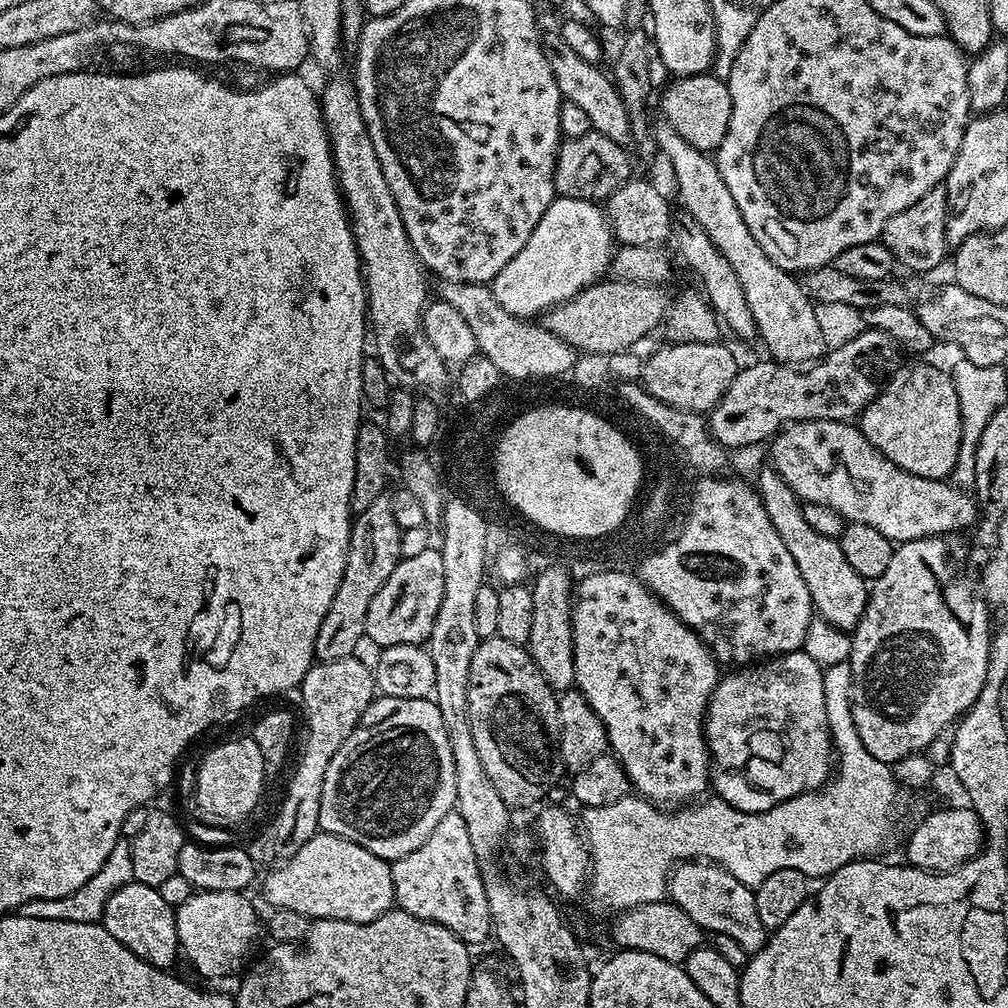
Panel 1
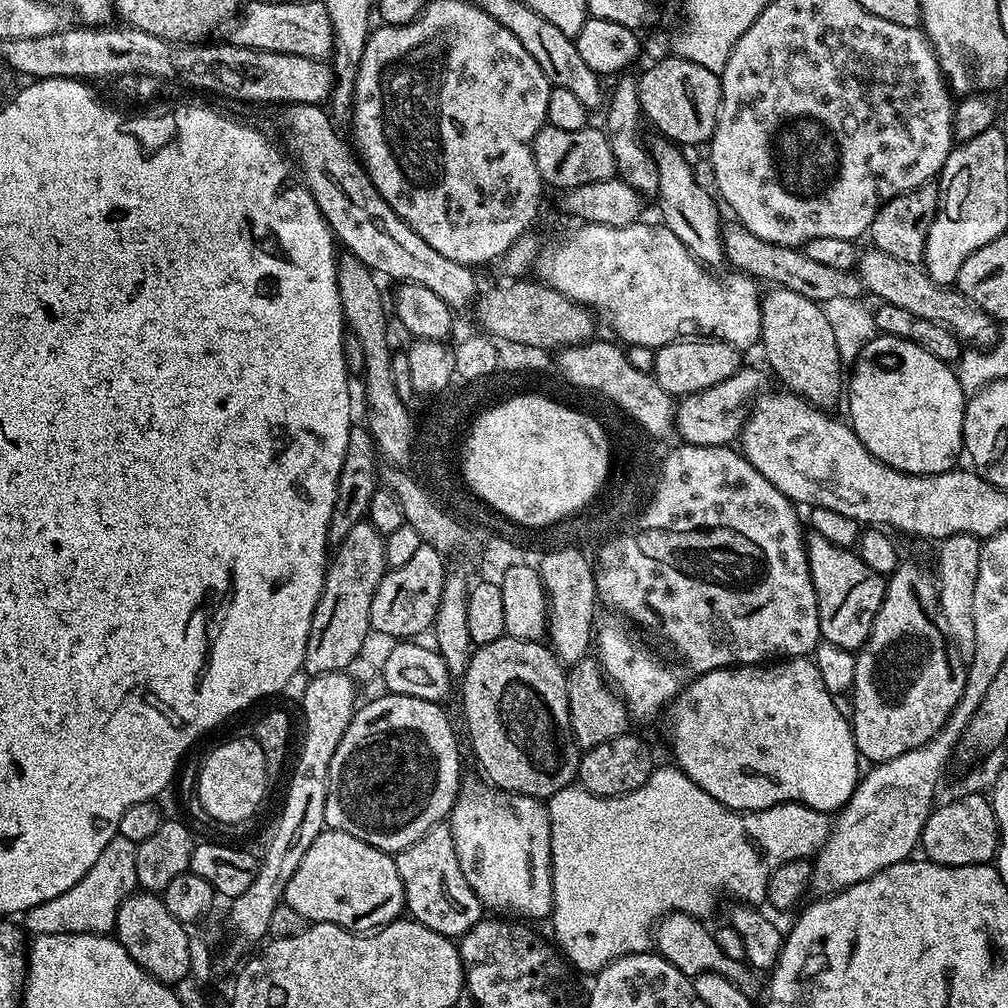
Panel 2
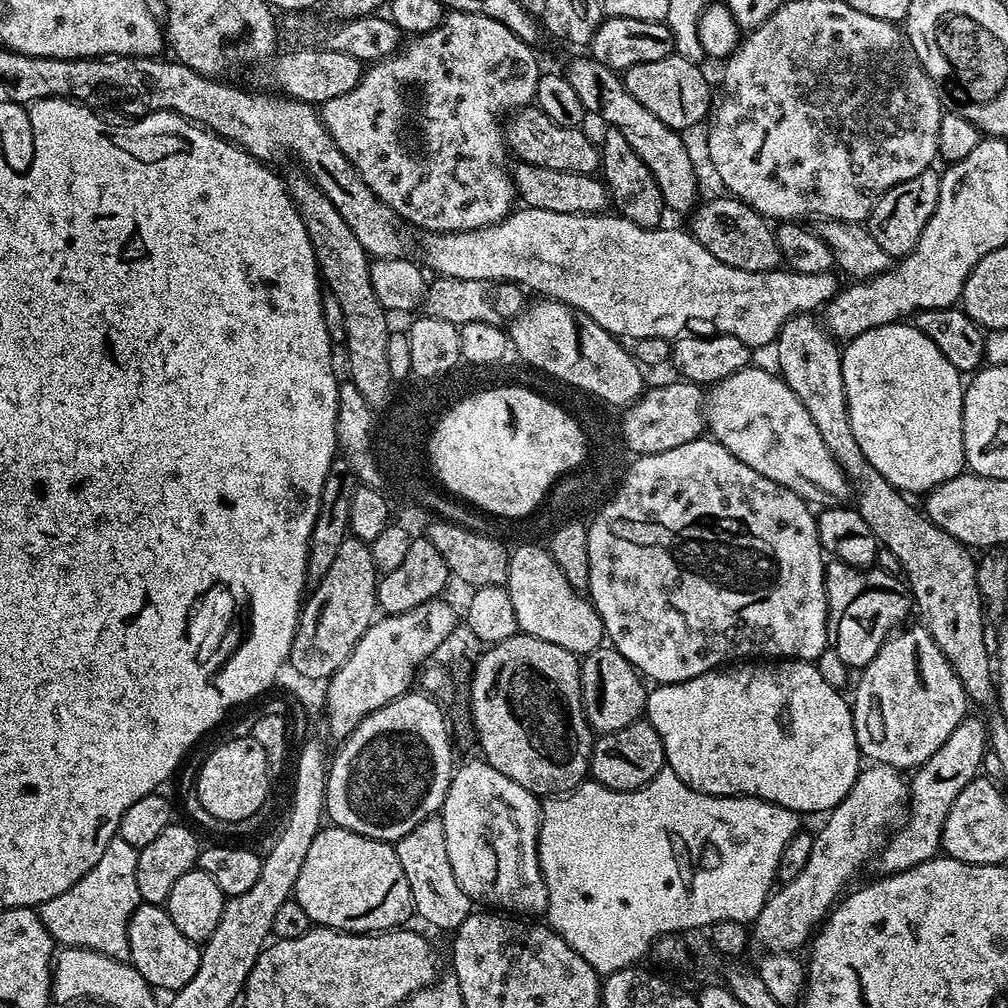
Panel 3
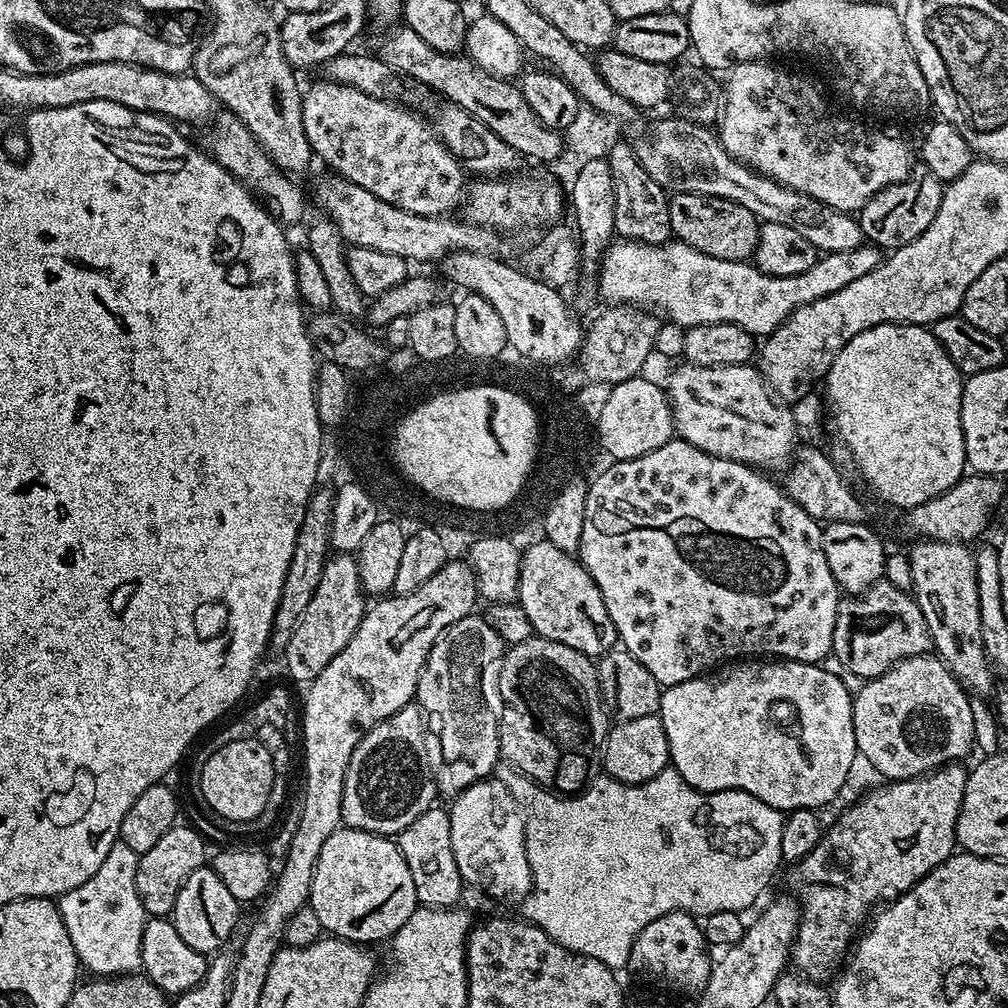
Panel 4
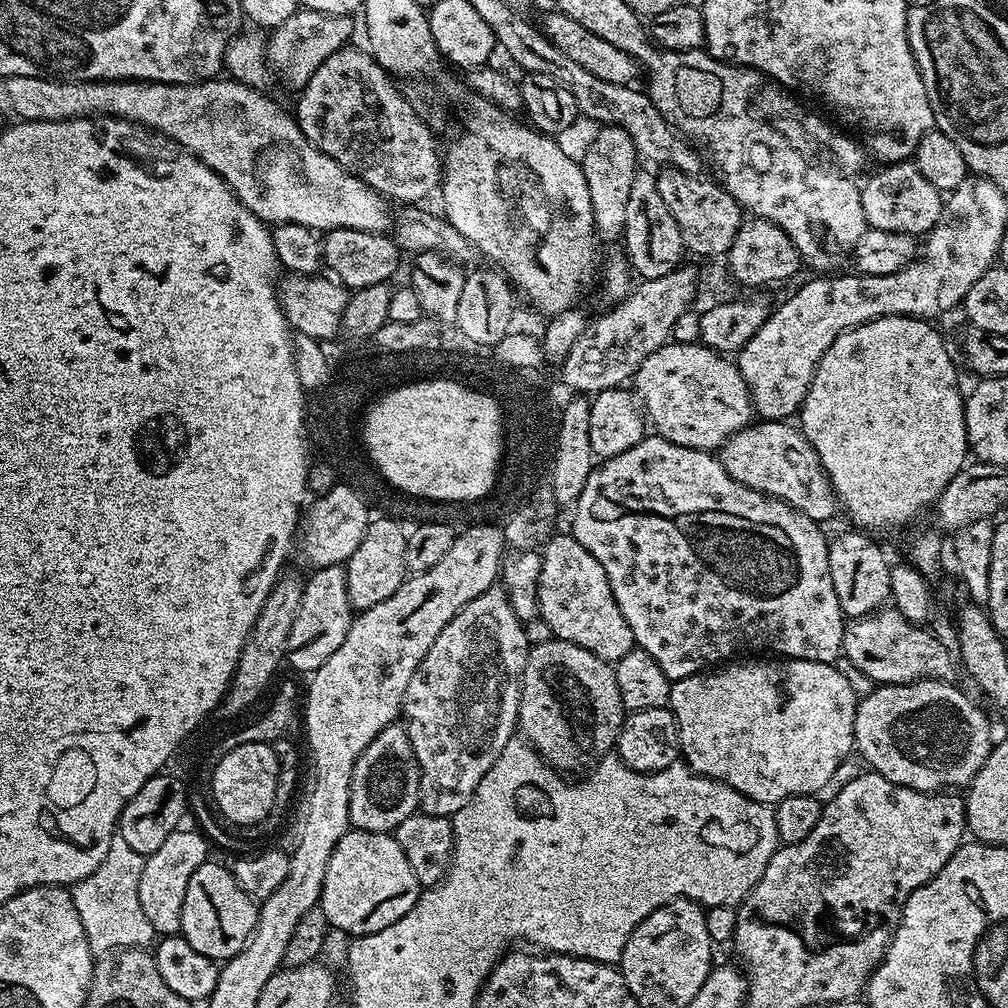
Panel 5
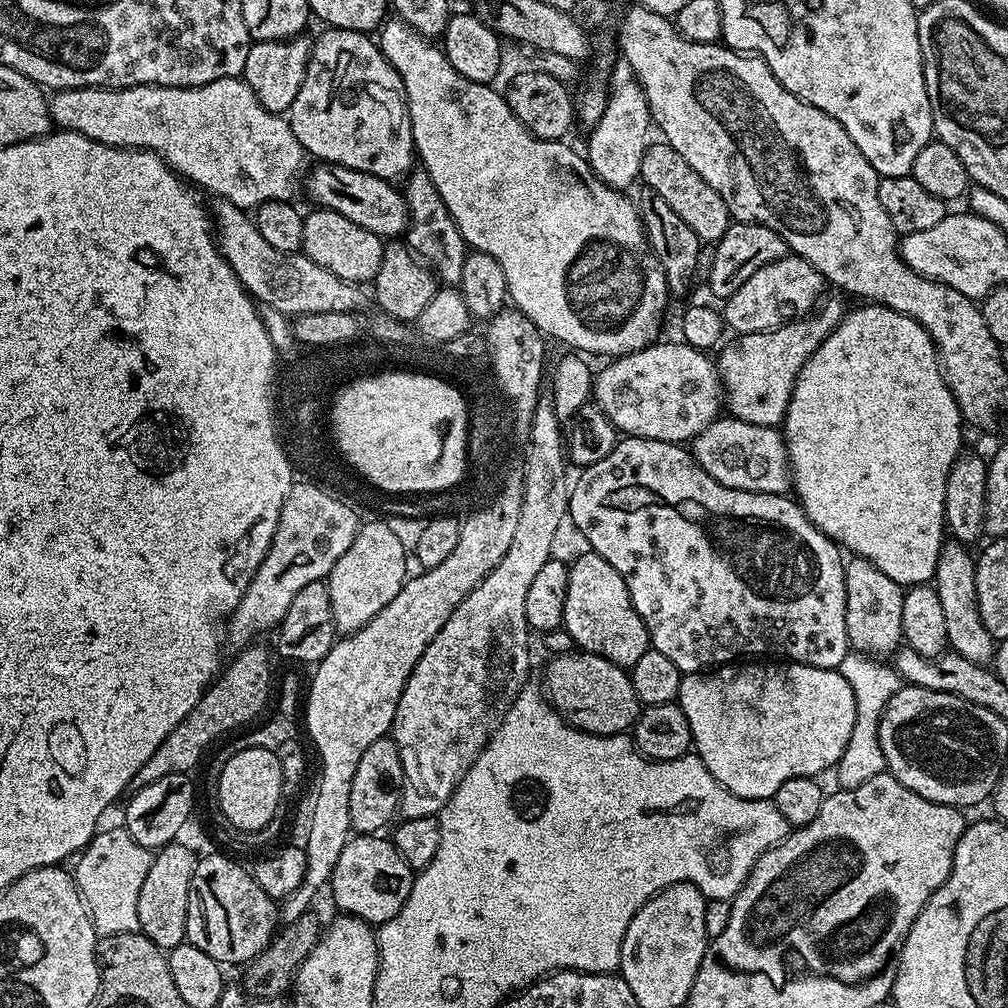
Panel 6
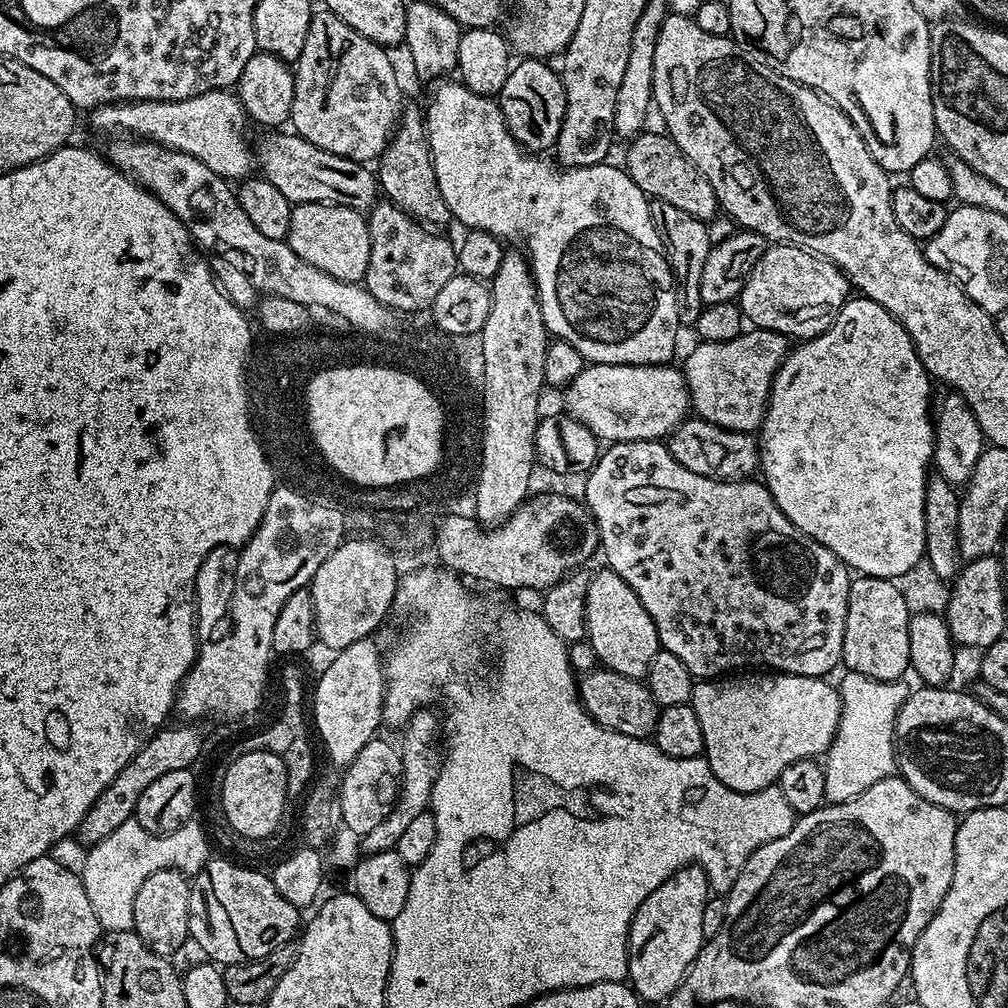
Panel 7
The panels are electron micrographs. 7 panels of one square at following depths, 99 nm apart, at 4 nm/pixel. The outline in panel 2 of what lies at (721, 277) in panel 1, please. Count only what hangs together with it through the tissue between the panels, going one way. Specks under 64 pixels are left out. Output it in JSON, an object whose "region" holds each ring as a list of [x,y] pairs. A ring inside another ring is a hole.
{"region":[[[656,138],[656,141],[651,141],[650,147],[654,166],[658,166],[658,191],[655,199],[660,200],[659,219],[664,227],[671,230],[674,238],[678,238],[678,242],[690,250],[692,257],[709,269],[719,269],[719,264],[725,263],[725,258],[722,219],[720,220],[720,212],[716,209],[717,197],[711,191],[708,193],[696,181],[696,172],[692,169],[691,162],[684,157],[685,149],[681,145]]]}

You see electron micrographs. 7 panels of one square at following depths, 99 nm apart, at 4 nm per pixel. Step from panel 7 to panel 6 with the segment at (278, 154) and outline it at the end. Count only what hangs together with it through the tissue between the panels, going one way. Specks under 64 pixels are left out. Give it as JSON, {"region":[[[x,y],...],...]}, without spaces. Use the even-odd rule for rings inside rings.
{"region":[[[337,164],[315,165],[317,168],[307,173],[306,192],[313,196],[319,207],[329,208],[331,212],[350,218],[350,222],[358,222],[362,230],[370,230],[381,238],[396,238],[409,225],[409,214],[404,193],[395,183],[378,178],[374,174],[362,174],[358,170],[350,170]]]}

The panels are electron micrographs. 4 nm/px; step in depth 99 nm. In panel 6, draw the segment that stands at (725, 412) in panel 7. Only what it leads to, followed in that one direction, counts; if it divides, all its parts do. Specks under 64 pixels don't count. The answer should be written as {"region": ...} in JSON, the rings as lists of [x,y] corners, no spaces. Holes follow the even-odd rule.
{"region":[[[826,300],[807,316],[791,320],[789,324],[768,332],[737,335],[733,344],[725,343],[719,349],[720,357],[717,355],[714,363],[720,373],[722,400],[735,419],[767,428],[783,425],[790,394],[802,366],[812,357],[814,350],[826,342],[828,335],[846,315],[842,301]]]}

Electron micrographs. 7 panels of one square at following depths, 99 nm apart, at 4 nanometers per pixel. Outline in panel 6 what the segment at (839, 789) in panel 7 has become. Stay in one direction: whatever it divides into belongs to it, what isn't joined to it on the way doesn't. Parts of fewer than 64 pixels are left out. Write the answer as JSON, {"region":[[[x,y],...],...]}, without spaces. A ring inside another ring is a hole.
{"region":[[[850,654],[846,658],[842,658],[840,663],[838,671],[842,674],[842,678],[846,678],[846,682],[850,682],[850,690],[854,690],[854,702],[856,703],[854,730],[846,750],[843,751],[842,758],[834,770],[834,775],[839,782],[837,785],[841,789],[855,789],[862,782],[885,771],[887,767],[881,744],[878,742],[880,714],[894,693],[901,688],[902,681],[896,673],[895,667],[891,663],[884,663],[888,662],[881,662],[879,659],[863,654]]]}

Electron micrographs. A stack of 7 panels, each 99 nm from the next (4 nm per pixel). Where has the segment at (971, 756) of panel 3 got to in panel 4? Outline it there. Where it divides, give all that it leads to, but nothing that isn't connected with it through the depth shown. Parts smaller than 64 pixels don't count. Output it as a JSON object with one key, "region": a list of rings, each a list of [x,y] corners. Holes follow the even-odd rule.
{"region":[[[953,762],[912,780],[881,783],[881,788],[866,793],[857,804],[850,805],[837,818],[836,825],[821,835],[818,846],[795,865],[796,880],[800,883],[800,925],[796,928],[791,955],[802,967],[824,968],[835,960],[843,961],[873,909],[910,891],[917,882],[926,878],[926,874],[930,874],[930,870],[954,855],[958,848],[956,823],[969,774],[969,769],[964,766]]]}

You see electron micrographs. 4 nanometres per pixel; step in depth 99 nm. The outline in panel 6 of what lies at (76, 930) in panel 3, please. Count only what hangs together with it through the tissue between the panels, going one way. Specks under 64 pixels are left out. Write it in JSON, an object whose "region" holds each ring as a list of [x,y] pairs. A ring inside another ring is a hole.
{"region":[[[123,826],[97,831],[91,842],[79,853],[74,867],[80,897],[88,907],[88,917],[96,928],[97,937],[140,931],[138,894],[152,865],[154,852],[140,846]]]}

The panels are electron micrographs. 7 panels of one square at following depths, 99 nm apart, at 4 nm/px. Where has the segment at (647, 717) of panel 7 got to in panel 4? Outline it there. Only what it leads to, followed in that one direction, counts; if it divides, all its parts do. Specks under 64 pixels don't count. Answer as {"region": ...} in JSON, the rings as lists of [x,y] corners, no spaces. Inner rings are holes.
{"region":[[[532,635],[528,640],[511,645],[504,653],[504,662],[500,669],[500,697],[504,699],[504,709],[500,715],[500,754],[505,761],[509,760],[511,767],[521,776],[547,788],[557,794],[576,794],[589,783],[593,775],[592,767],[597,767],[602,756],[604,739],[608,736],[610,727],[610,712],[604,703],[604,695],[600,692],[600,679],[596,673],[593,657],[574,650],[574,646],[562,646],[562,642],[547,640],[545,636]]]}

